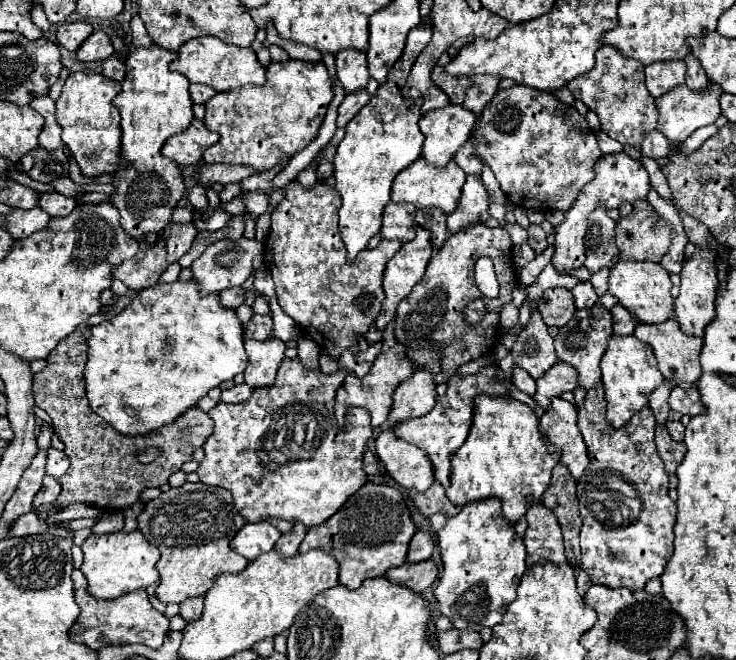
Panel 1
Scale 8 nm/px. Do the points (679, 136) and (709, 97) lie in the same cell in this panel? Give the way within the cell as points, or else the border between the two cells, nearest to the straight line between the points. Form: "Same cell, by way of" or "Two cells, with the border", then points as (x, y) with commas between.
Same cell, by way of (696, 118)

